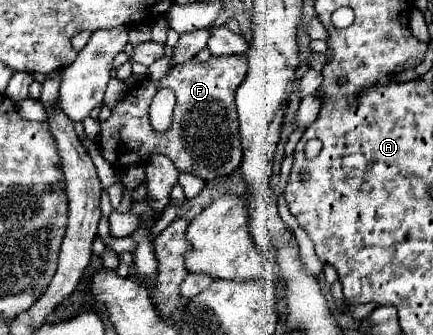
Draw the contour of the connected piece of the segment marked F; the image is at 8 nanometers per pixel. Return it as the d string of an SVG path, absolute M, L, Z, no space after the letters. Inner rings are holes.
M225 55L211 57L205 63L189 59L175 65L159 83L145 79L137 87L129 87L125 97L113 107L111 117L101 123L101 155L113 167L129 167L145 161L151 153L163 153L177 165L179 171L191 171L205 181L237 171L243 153L235 111L235 91L245 75L245 57ZM159 87L169 87L177 97L171 127L163 133L157 133L149 121L149 105Z

